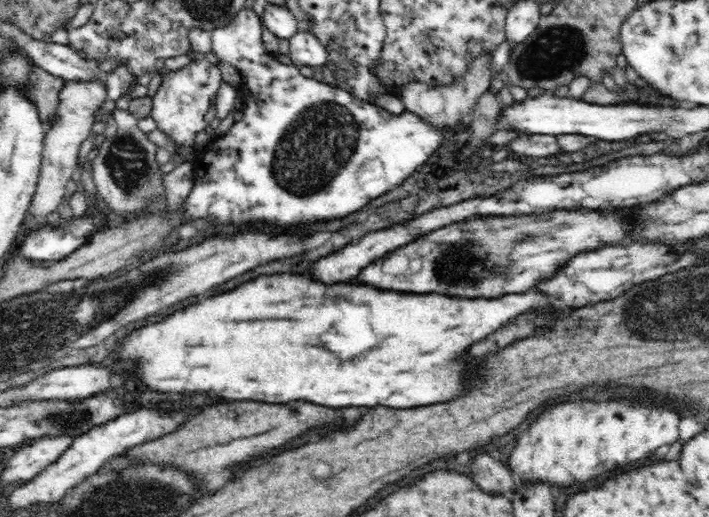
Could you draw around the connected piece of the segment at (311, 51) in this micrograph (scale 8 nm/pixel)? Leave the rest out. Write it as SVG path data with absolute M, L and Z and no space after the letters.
M302 27L289 38L289 57L294 66L322 66L328 62L328 53L318 39Z

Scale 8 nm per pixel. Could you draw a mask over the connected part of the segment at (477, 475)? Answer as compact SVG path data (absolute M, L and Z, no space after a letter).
M482 454L474 460L472 472L474 482L486 492L486 494L504 494L518 490L519 482L514 473L499 460L492 460L488 454Z

